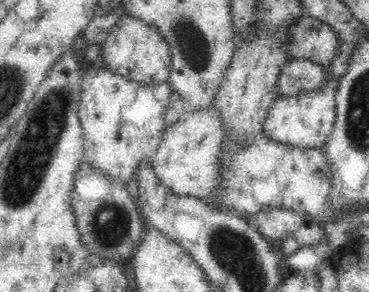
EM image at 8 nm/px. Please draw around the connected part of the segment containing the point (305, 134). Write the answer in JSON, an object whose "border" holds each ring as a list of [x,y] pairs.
{"border":[[[330,74],[326,85],[320,90],[312,90],[302,95],[279,97],[268,111],[263,122],[264,135],[270,141],[280,142],[286,145],[300,148],[325,147],[332,130],[334,130],[337,103],[335,96],[338,90],[338,80]]]}

